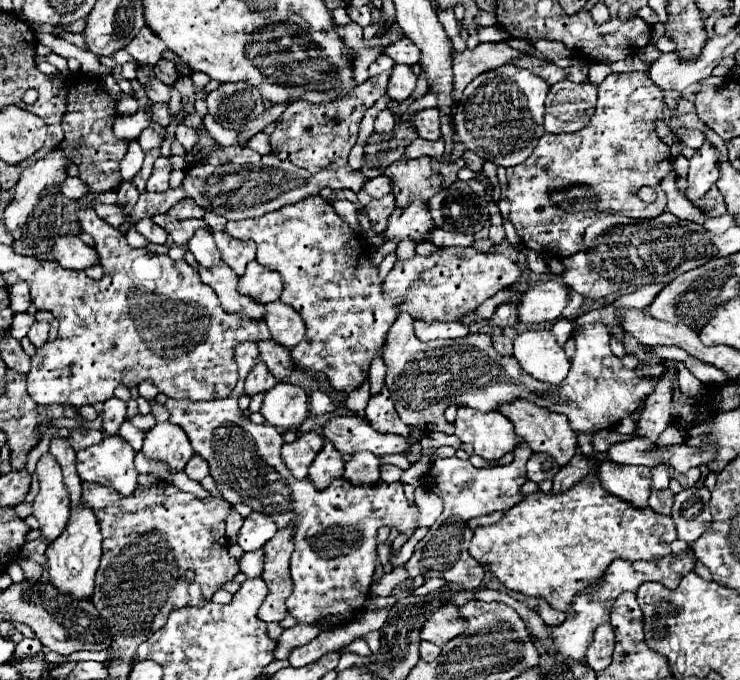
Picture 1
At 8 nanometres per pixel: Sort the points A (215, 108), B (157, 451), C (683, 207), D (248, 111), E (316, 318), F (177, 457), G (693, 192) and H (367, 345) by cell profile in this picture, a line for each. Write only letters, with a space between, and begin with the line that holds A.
A D
B F
C
E H
G

